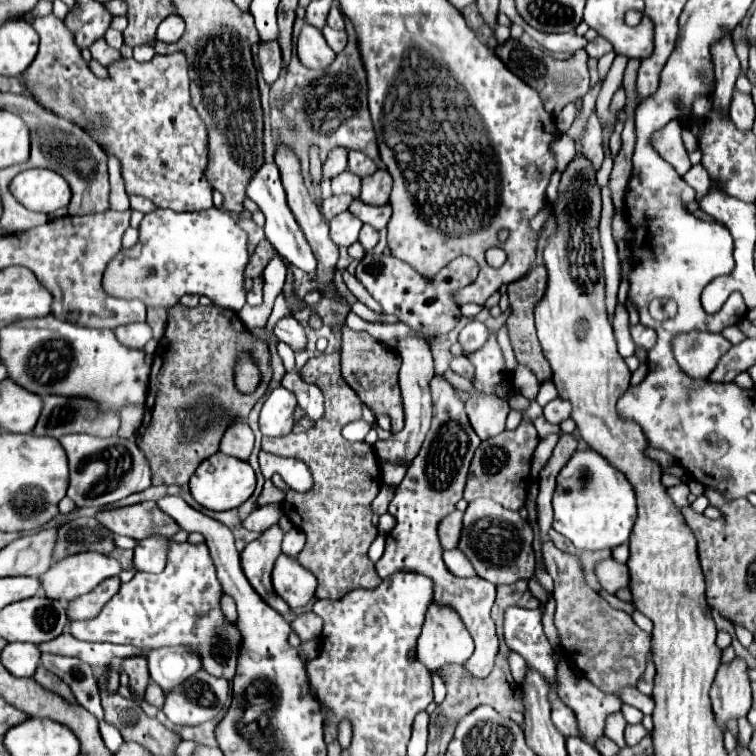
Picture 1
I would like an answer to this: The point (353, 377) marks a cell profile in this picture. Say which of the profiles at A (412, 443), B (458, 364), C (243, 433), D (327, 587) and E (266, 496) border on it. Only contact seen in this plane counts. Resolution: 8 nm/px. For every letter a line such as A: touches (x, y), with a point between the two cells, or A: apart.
A: touches (400, 391)
B: apart
C: apart
D: touches (347, 382)
E: apart

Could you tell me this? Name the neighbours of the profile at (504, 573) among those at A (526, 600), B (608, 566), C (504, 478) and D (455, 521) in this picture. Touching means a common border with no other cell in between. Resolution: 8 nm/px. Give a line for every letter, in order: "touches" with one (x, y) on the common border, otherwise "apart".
A: touches (513, 582)
B: apart
C: touches (495, 502)
D: touches (460, 530)

